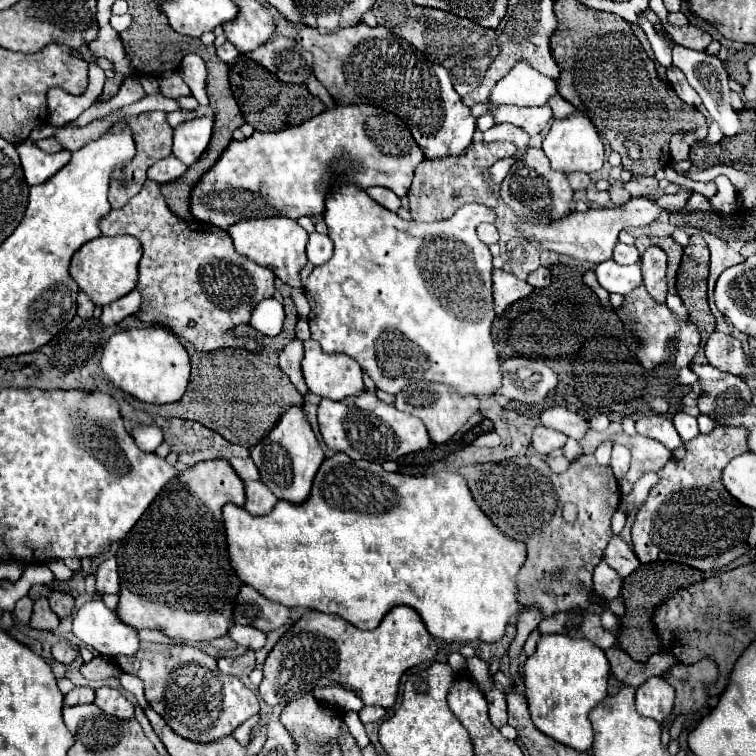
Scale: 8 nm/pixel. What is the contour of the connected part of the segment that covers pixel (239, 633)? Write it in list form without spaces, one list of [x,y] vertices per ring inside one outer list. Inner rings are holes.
[[[232,626],[228,630],[228,636],[236,644],[240,644],[240,646],[244,646],[248,650],[260,650],[266,644],[266,634],[256,630],[256,628],[252,628],[252,626],[246,626],[246,628],[244,626]]]

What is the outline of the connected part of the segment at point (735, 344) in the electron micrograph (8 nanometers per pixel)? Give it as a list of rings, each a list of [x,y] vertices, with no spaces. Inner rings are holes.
[[[714,332],[706,342],[706,358],[714,368],[722,372],[730,372],[740,378],[754,376],[754,372],[750,370],[750,362],[744,358],[740,340],[730,334]]]

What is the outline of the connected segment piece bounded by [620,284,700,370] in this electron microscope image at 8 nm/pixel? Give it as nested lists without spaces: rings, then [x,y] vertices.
[[[640,284],[636,290],[632,290],[624,298],[620,314],[622,318],[628,318],[634,324],[634,334],[638,336],[638,342],[640,342],[638,360],[646,370],[652,370],[654,366],[666,364],[666,362],[676,364],[678,368],[684,368],[696,356],[698,346],[700,346],[700,330],[696,328],[696,324],[692,324],[690,320],[676,320],[676,314],[666,304],[656,302],[646,292],[644,284]]]

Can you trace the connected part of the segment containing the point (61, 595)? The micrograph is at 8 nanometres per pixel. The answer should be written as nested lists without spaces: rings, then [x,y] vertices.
[[[54,590],[54,592],[50,592],[50,596],[48,596],[48,602],[50,602],[50,608],[52,608],[52,612],[60,618],[60,620],[64,620],[64,618],[68,618],[68,616],[72,616],[72,612],[74,612],[74,606],[76,606],[76,600],[74,600],[74,596],[72,594],[68,594],[68,592],[60,592],[60,590]]]

